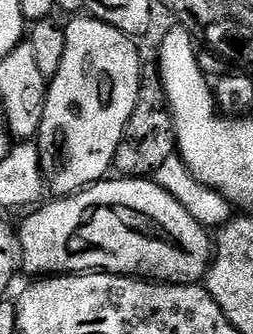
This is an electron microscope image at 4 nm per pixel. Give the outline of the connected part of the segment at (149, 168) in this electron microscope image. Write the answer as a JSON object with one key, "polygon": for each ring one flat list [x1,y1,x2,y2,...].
{"polygon":[[144,65,139,75,137,104,133,116,129,116,129,124,125,124,121,144,117,144,114,169,124,178,146,178,154,175,165,160,176,154,175,122,171,118,171,107,167,105,167,93,159,78,158,65]]}

